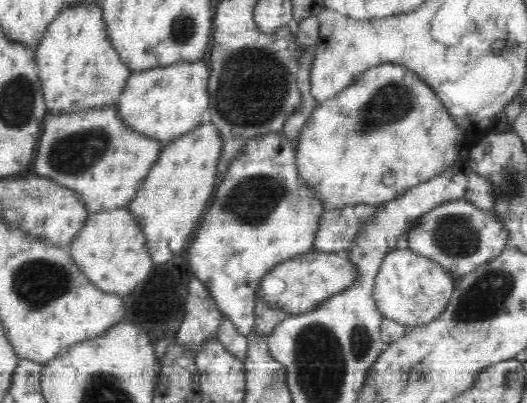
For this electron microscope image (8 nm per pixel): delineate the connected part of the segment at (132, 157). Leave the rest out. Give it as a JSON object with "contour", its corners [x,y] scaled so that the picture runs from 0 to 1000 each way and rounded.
{"contour":[[[218,258],[144,280],[89,283],[72,352],[65,429],[144,474],[171,538],[237,514],[250,499],[307,375],[304,347],[243,318],[228,298]]]}

